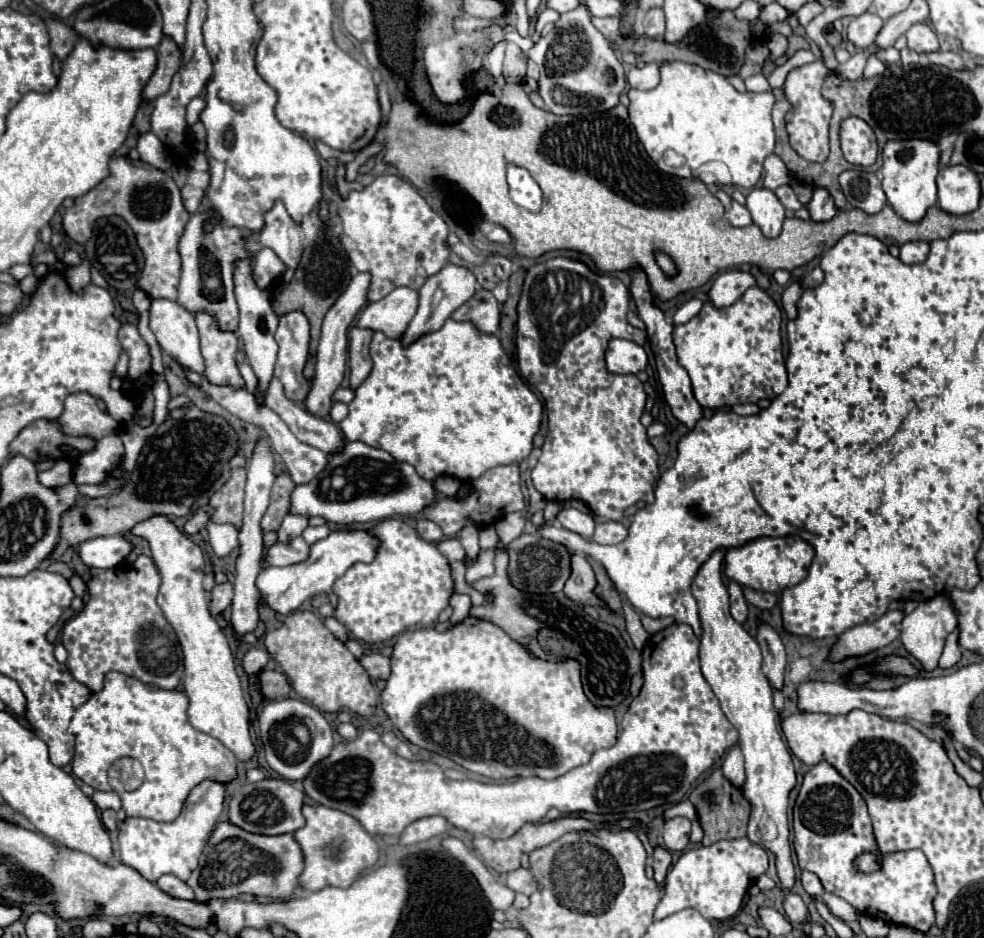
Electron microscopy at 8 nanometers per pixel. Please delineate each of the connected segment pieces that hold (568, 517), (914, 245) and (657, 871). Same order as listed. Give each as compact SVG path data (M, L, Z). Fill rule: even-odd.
M562 509L558 515L556 515L556 521L568 529L568 531L574 531L582 537L592 537L594 533L594 527L596 527L596 521L592 515L586 515L578 509Z
M910 241L910 243L902 245L900 261L906 263L906 265L922 263L922 261L926 261L928 253L930 253L930 245L926 241Z
M660 847L654 849L654 881L658 883L658 887L664 885L670 863L672 863L672 857L666 849L660 849Z

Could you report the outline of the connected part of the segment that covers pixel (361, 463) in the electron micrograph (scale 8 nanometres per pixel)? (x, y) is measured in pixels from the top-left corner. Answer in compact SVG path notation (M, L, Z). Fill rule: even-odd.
M348 441L340 453L334 453L328 459L328 465L324 471L320 471L310 483L296 485L290 495L290 513L302 515L302 517L324 517L328 523L336 525L354 525L354 523L370 523L380 521L392 515L416 515L422 509L430 507L436 499L436 485L434 481L422 479L416 469L410 463L394 461L386 451L368 447L362 441Z

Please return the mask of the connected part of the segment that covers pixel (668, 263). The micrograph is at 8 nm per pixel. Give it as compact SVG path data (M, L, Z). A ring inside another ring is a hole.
M656 251L656 263L658 263L658 267L660 267L668 277L674 277L674 275L678 273L674 261L672 261L666 253L662 253L662 251Z

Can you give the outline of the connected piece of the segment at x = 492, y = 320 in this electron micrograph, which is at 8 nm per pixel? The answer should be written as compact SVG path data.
M478 289L472 299L468 299L460 309L452 313L456 321L472 321L484 333L498 333L500 323L500 303L488 289Z

